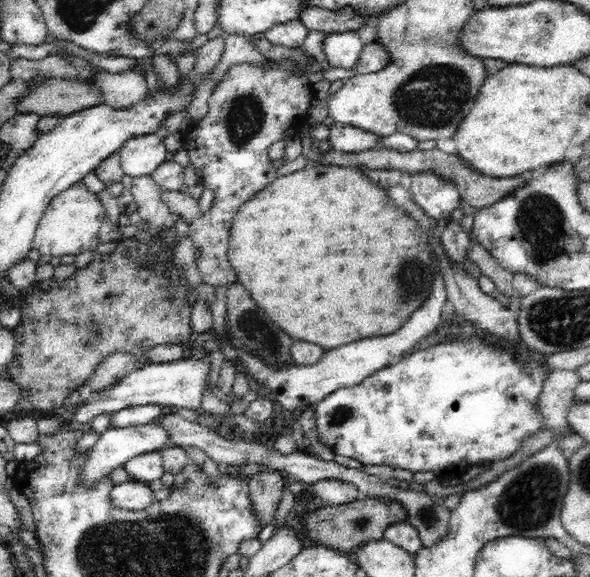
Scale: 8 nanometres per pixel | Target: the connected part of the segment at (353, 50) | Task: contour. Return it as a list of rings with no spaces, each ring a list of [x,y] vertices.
[[[357,31],[326,33],[323,40],[323,53],[331,67],[354,69],[363,47]]]

